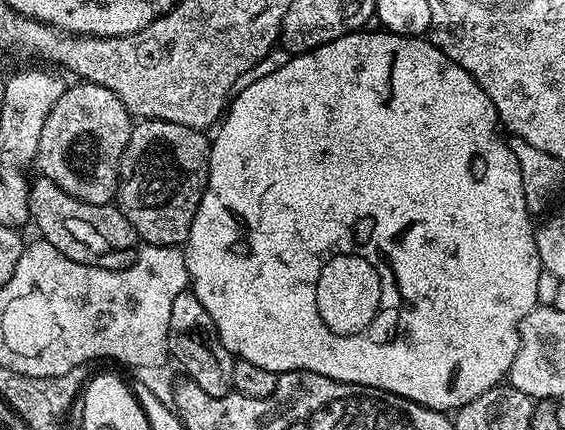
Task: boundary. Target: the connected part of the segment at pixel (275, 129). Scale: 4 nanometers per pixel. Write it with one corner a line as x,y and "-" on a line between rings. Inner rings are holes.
385,30
370,31
349,32
348,35
336,38
311,52
299,52
291,55
284,62
284,66
271,72
261,73
254,79
252,86
240,90
229,101
228,107
213,133
215,136
212,136
208,186
204,190
204,198
196,210
192,230
184,245
186,265
196,298
200,298
204,310
208,310
208,314
218,331
220,342
224,342
226,349
235,358
247,360
255,366
264,366
264,370
272,370
279,374
311,372
312,374
324,374
324,378
332,378
340,382
372,386
385,392
400,394
425,408
449,413
451,410
462,408
468,402
472,402
472,398
484,394
484,390
492,390
509,377
510,367
516,358
516,350
520,346
518,324
538,304
536,282
539,280
543,266
540,262
540,254
536,250
536,238
534,237
536,228
533,223
530,225
532,213
526,205
524,182
520,178
520,162
516,162
513,147
502,141
503,133
500,131
496,106
492,106
492,98
488,98
488,94
484,94
484,90
474,81
472,74
468,74
468,70
456,66
456,62
452,62
452,58
445,56
436,45
430,43
429,39
401,36

